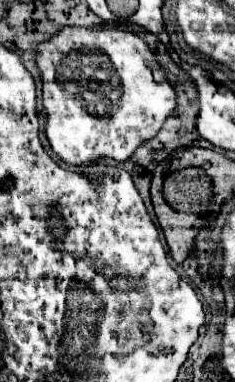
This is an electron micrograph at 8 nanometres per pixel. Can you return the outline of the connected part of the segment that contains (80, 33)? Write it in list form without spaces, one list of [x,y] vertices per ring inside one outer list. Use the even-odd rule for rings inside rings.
[[[66,26],[62,28],[54,38],[50,38],[48,42],[42,42],[38,46],[38,58],[36,58],[36,64],[42,72],[42,82],[44,82],[44,88],[42,88],[42,102],[44,102],[44,112],[48,116],[48,122],[46,122],[46,138],[52,146],[52,150],[68,164],[88,164],[90,160],[96,160],[100,156],[108,156],[108,158],[114,158],[118,162],[124,162],[126,158],[130,158],[134,154],[134,150],[144,142],[144,140],[150,140],[152,136],[156,136],[156,132],[162,128],[164,120],[172,114],[172,110],[176,108],[176,94],[174,94],[174,88],[170,86],[170,82],[166,80],[164,72],[160,70],[158,62],[154,60],[154,54],[150,52],[150,48],[146,46],[146,42],[136,36],[134,32],[126,32],[126,30],[118,30],[118,28],[74,28],[74,26]]]

